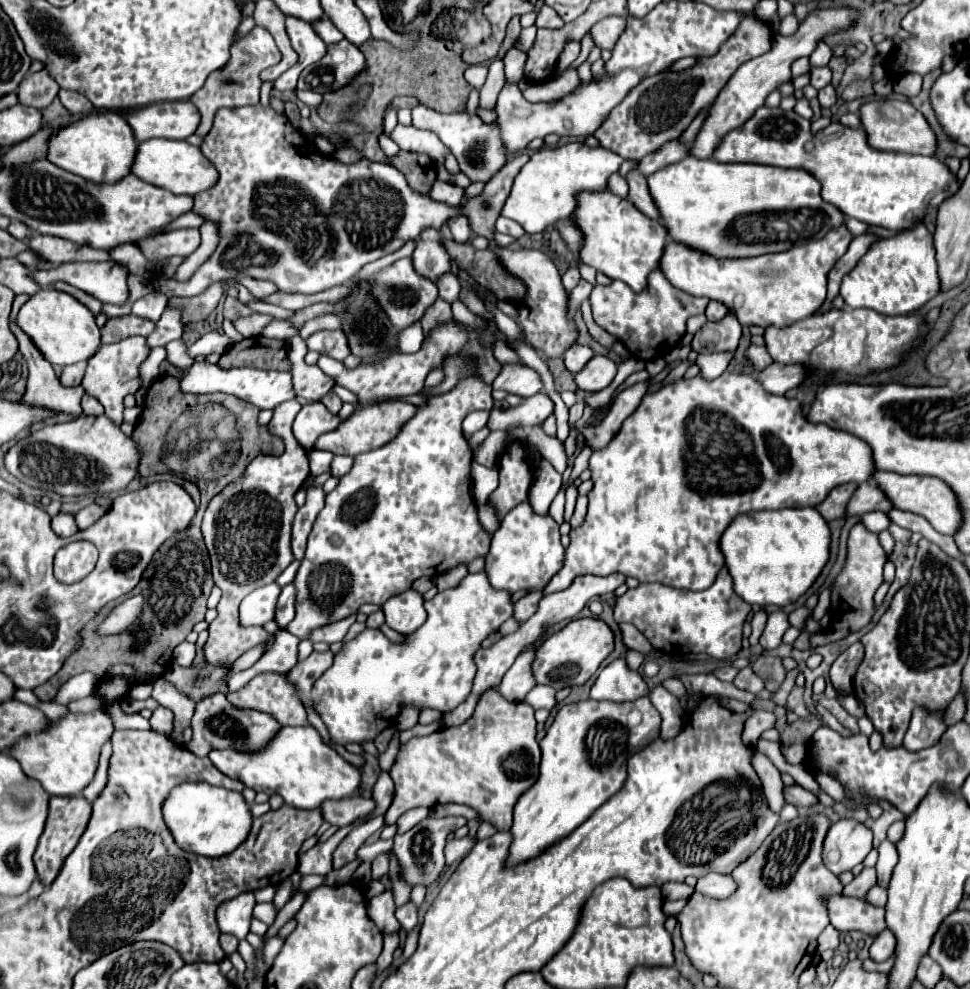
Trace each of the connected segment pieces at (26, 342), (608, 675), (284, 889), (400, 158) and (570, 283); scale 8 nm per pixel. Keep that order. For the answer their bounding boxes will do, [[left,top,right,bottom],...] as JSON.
[[10,296,84,416],[590,658,646,702],[272,882,292,910],[388,150,436,194],[562,268,580,292]]

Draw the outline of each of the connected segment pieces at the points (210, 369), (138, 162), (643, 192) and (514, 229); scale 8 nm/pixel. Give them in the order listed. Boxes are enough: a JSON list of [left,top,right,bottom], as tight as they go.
[[180,362,294,410],[130,138,218,196],[624,162,660,220],[496,218,526,238]]

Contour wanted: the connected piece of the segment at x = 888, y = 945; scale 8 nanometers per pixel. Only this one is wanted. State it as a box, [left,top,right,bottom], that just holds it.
[870,930,896,962]

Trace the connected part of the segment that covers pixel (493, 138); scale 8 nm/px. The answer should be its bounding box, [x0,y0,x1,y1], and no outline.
[412,104,508,182]

